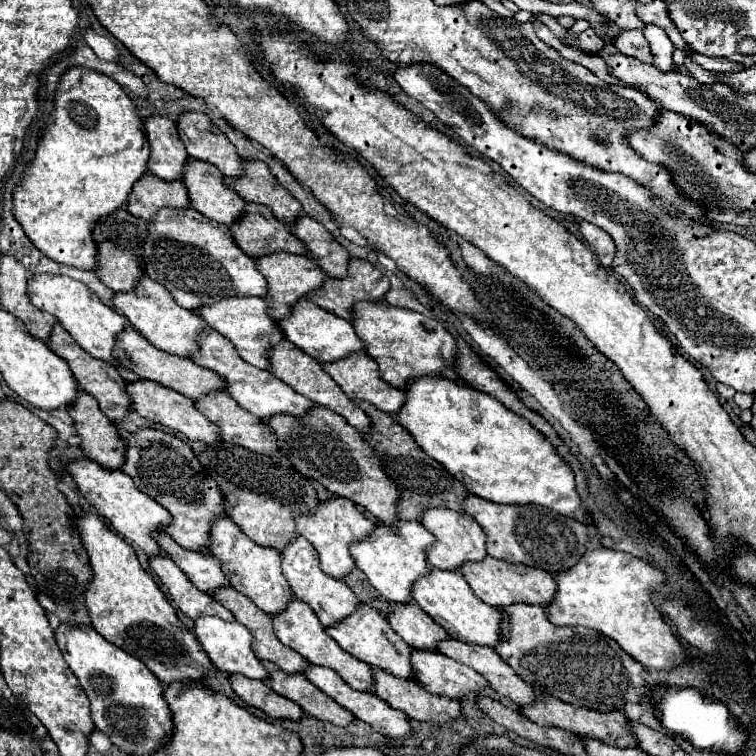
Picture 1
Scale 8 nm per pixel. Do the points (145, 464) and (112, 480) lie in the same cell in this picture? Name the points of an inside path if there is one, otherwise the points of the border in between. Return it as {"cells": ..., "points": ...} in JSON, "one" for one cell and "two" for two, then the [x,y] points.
{"cells":"two","points":[[121,470],[131,477],[139,491],[152,497],[171,514],[171,522],[168,522],[168,525],[165,525],[162,530]]}

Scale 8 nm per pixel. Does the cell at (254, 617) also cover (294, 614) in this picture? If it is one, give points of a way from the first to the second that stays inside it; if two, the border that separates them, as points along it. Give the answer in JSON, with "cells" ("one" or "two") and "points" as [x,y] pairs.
{"cells":"two","points":[[272,616],[272,626],[279,641],[283,645],[294,649],[310,664]]}

